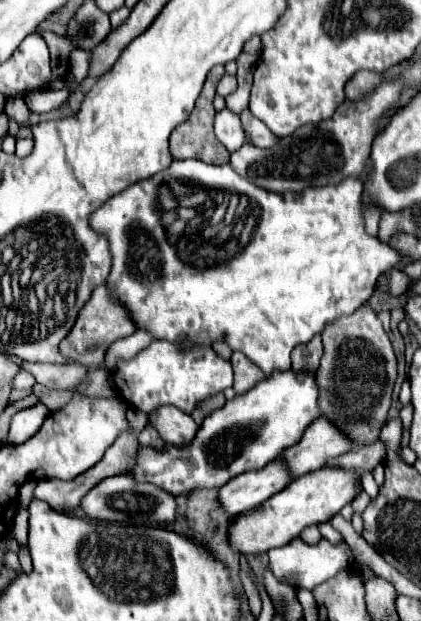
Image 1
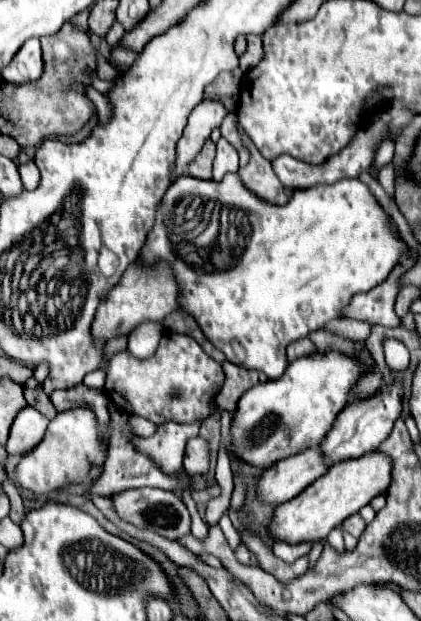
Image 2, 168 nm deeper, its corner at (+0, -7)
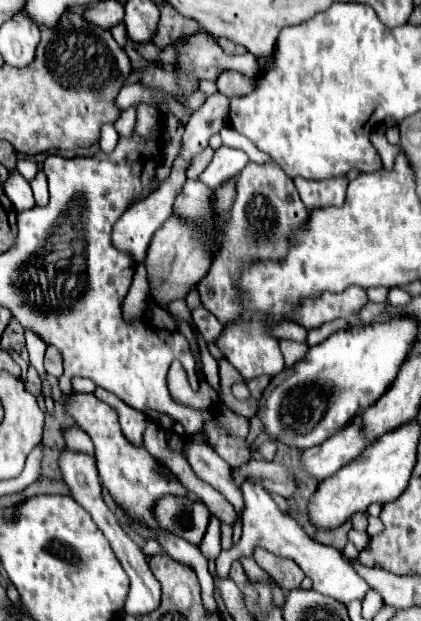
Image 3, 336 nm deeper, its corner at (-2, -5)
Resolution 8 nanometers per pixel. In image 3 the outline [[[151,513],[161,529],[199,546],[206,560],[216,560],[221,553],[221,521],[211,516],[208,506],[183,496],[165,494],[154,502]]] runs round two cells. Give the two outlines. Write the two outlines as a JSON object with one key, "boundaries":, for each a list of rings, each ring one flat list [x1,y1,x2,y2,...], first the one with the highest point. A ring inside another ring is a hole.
{"boundaries":[[[165,494,154,502,151,513,161,529,199,546,211,514,203,502,183,496]],[[211,516,199,549,206,556,206,560,216,560,221,553,221,521]]]}

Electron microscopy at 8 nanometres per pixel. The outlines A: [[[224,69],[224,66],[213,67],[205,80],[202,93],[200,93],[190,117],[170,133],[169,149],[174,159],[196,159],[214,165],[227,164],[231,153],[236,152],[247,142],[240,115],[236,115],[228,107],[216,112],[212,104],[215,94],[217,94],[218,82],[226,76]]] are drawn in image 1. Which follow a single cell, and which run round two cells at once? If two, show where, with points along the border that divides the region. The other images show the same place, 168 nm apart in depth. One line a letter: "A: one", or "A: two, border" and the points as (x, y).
A: two, border (217, 112), (214, 115), (213, 132), (230, 153)

